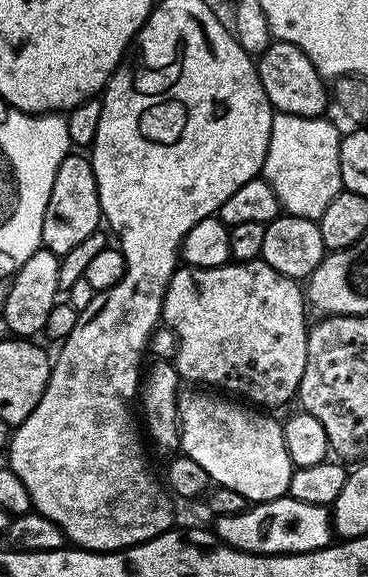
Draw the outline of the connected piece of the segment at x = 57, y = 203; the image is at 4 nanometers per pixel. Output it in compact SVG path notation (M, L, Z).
M70 154L58 166L58 174L54 174L54 190L50 190L50 202L46 206L46 218L42 222L43 247L50 249L56 256L65 256L82 238L90 238L102 224L100 211L100 195L94 178L92 161L87 155Z

